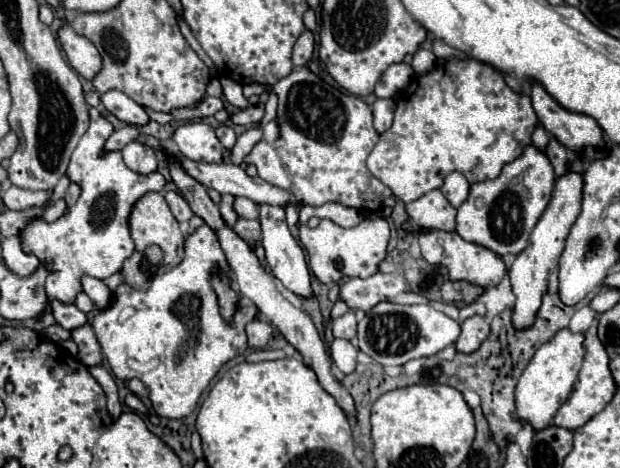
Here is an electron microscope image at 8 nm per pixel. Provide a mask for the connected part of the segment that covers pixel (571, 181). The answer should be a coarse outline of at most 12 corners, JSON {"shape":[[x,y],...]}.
{"shape":[[582,173],[556,179],[510,267],[516,329],[530,327],[580,215]]}

